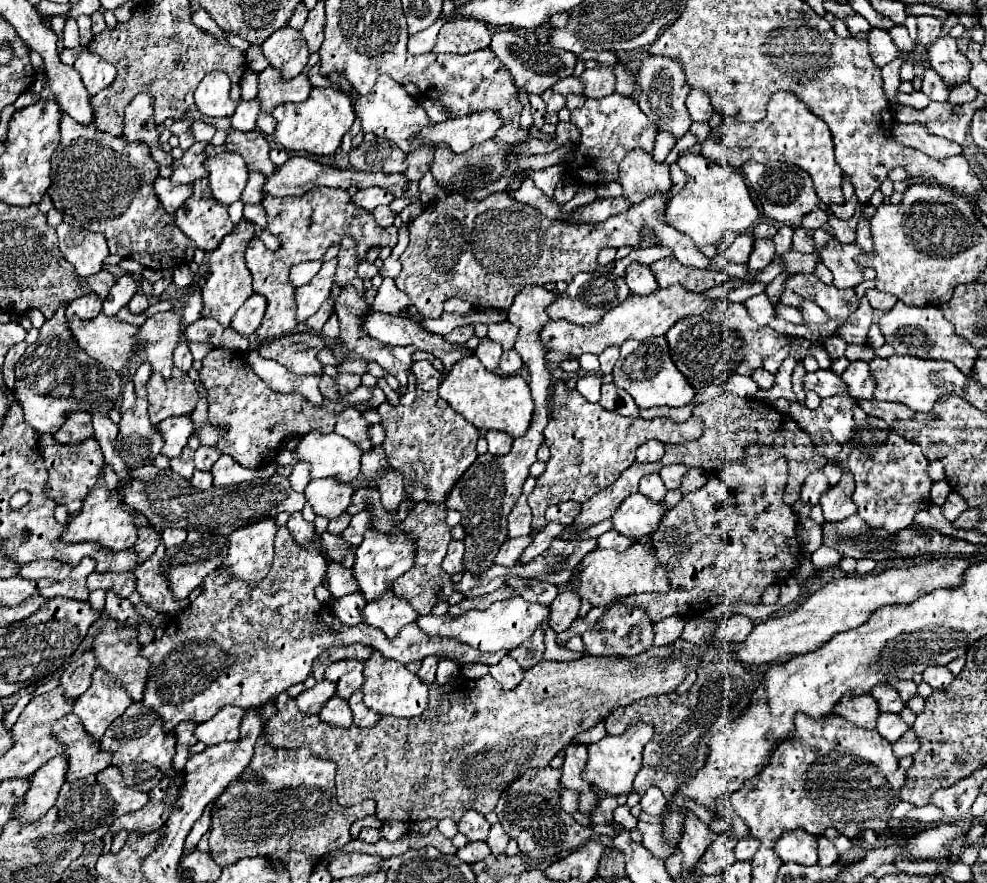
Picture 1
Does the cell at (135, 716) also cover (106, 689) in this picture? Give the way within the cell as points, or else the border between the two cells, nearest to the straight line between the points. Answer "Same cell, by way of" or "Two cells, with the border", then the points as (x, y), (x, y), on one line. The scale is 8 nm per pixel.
Two cells, with the border (100, 740), (105, 735), (107, 728), (119, 716), (122, 716), (134, 702)

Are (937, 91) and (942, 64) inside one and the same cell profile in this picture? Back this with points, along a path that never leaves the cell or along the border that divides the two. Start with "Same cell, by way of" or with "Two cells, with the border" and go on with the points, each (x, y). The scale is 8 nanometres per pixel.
Two cells, with the border (931, 68), (935, 70), (937, 74), (939, 74), (939, 76), (943, 79), (943, 82), (947, 85), (948, 91), (950, 91)

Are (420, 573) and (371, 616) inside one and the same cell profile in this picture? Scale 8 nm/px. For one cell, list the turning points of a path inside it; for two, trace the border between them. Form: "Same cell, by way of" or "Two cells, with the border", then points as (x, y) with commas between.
Two cells, with the border (392, 587), (395, 594), (399, 598), (407, 600), (415, 610), (419, 611), (420, 615)

